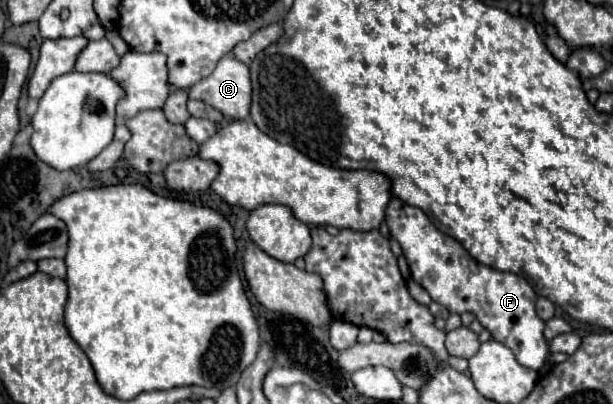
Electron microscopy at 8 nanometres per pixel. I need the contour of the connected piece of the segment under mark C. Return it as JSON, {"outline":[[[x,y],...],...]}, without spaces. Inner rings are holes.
{"outline":[[[224,56],[208,78],[196,82],[188,90],[190,98],[216,108],[226,120],[248,118],[250,94],[250,70],[232,56]]]}

